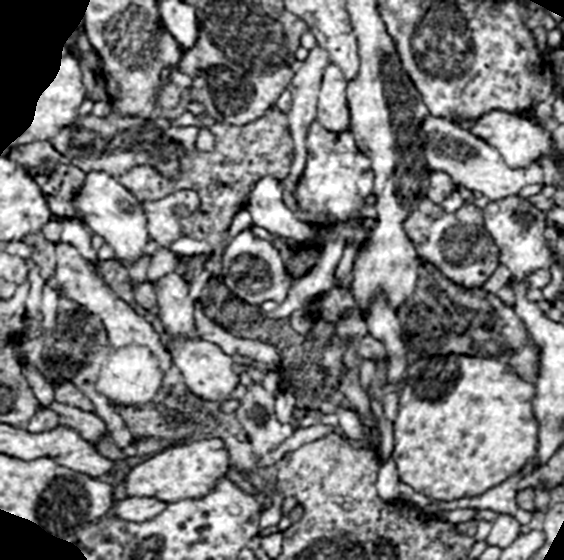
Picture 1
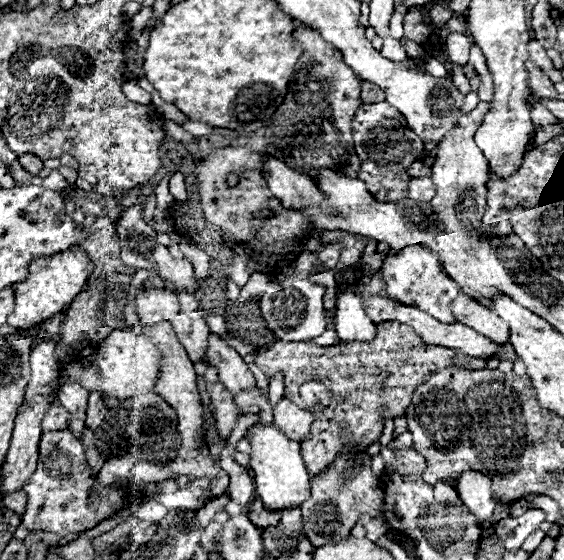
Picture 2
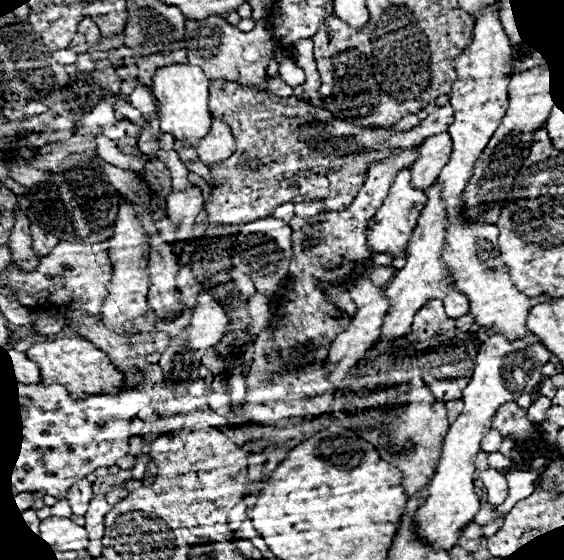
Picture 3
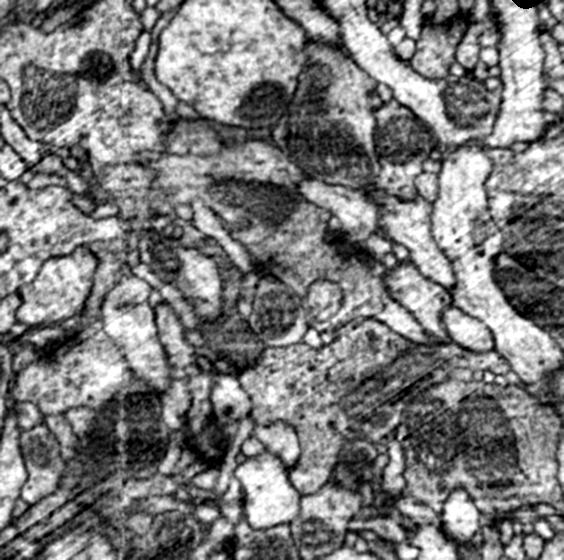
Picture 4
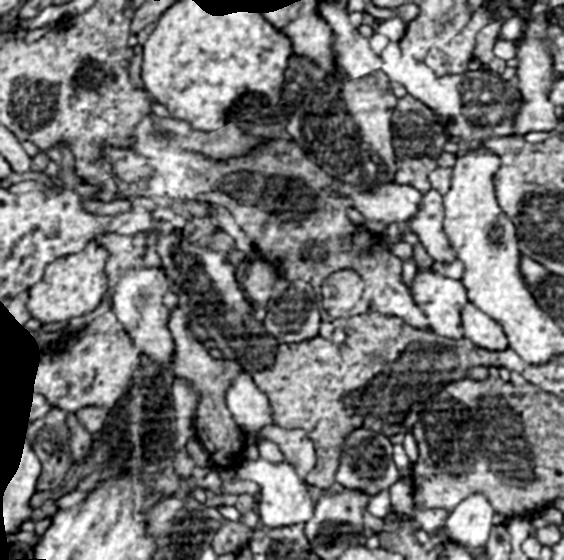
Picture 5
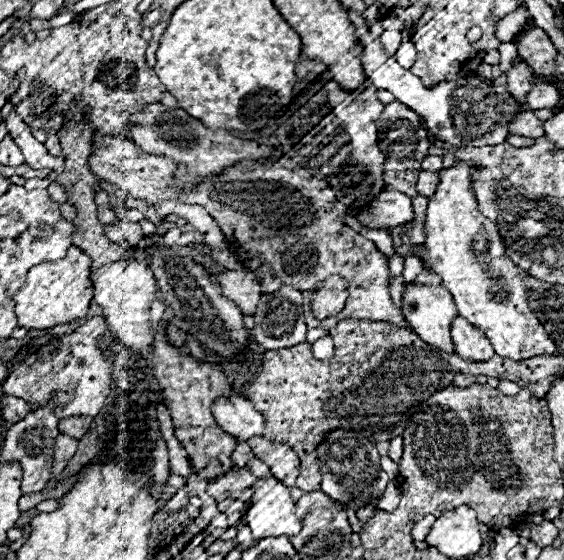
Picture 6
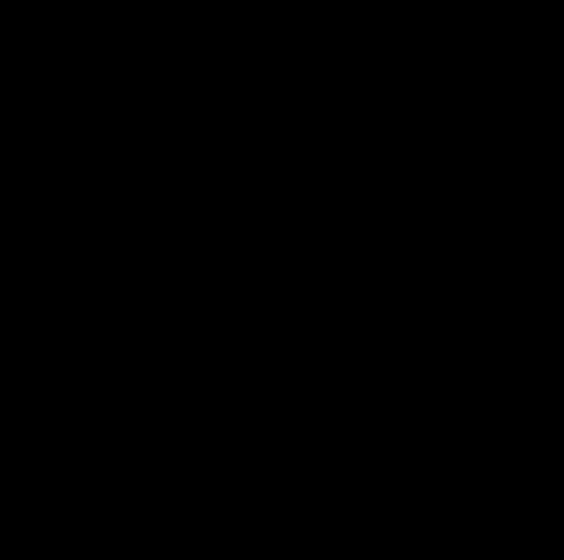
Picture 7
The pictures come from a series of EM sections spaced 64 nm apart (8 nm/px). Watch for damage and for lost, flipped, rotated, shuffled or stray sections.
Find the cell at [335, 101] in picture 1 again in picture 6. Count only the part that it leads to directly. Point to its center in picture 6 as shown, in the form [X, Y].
[472, 345]

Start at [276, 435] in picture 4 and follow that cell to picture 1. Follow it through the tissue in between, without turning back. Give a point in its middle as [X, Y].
[164, 226]

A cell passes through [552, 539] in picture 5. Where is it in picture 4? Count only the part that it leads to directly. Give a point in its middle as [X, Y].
[534, 544]

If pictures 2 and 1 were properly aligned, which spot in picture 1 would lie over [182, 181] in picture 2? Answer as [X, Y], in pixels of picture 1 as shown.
[331, 405]

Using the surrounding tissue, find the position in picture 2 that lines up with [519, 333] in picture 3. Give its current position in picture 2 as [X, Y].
[463, 137]

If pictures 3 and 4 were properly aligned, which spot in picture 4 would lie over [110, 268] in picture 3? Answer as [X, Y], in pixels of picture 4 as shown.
[131, 362]

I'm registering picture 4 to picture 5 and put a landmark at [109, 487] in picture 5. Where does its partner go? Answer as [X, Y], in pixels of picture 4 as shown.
[95, 493]

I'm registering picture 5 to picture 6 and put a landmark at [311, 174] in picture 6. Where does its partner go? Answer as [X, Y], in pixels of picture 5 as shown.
[325, 168]

